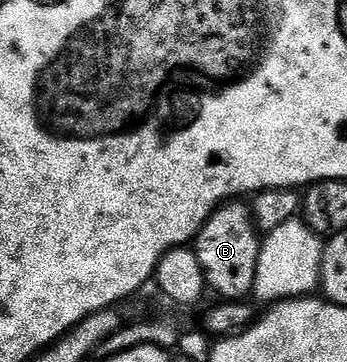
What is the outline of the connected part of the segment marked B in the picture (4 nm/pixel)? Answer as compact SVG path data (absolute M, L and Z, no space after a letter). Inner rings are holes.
M230 200L203 224L195 239L195 253L203 268L206 287L221 300L245 300L253 294L262 239L253 225L253 212L244 201Z

